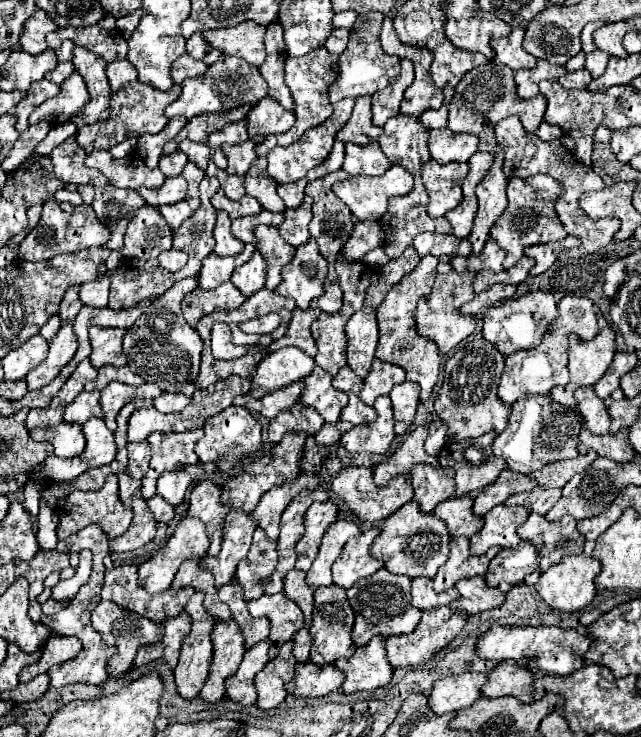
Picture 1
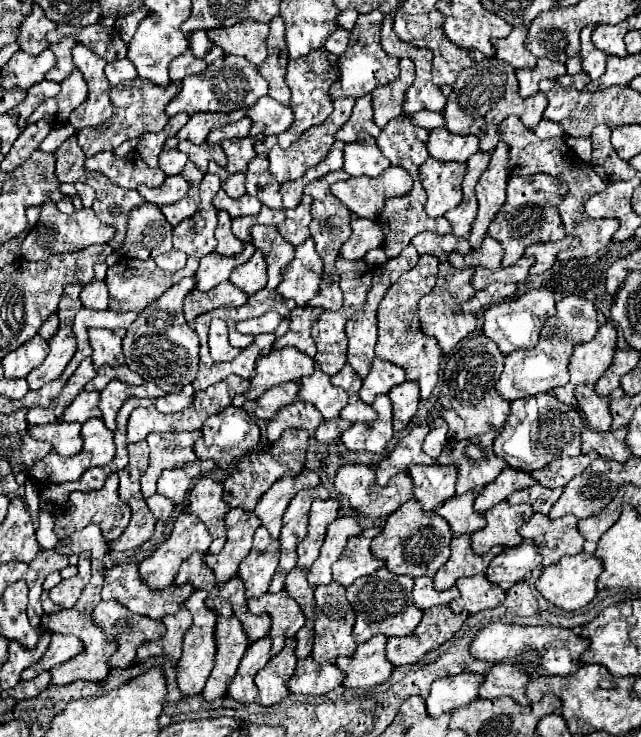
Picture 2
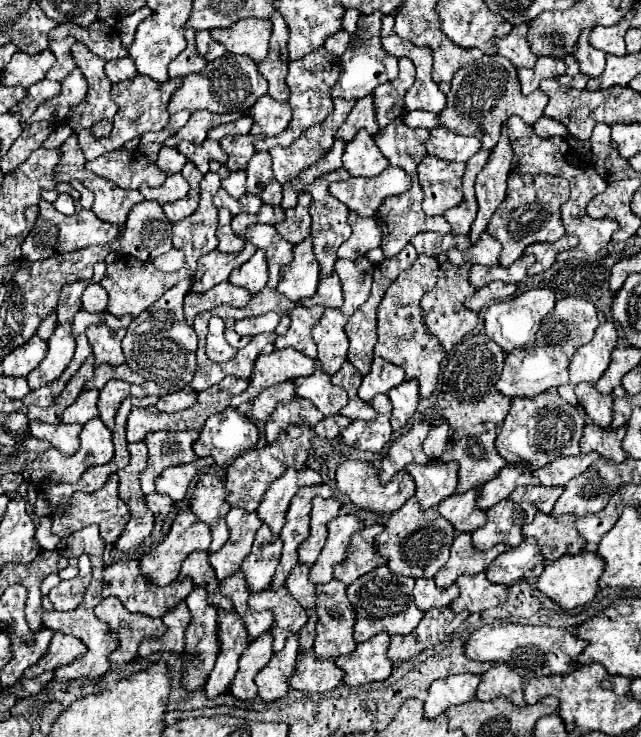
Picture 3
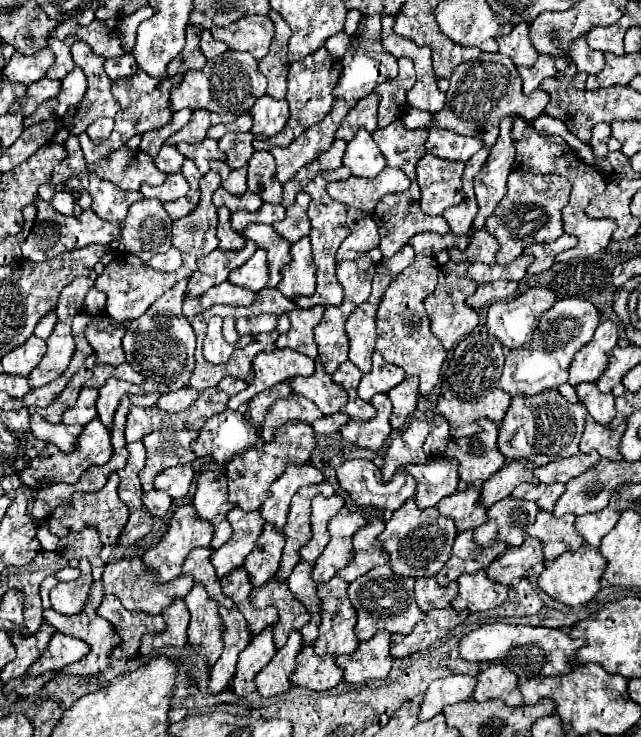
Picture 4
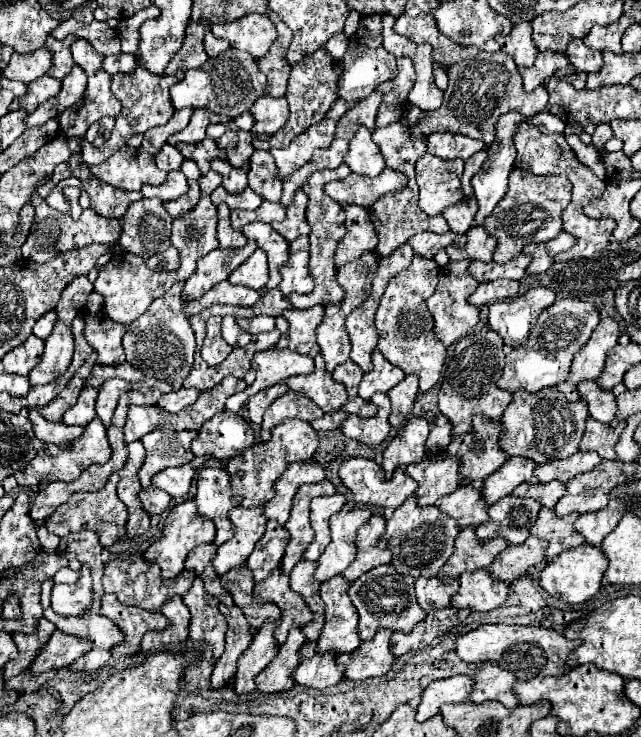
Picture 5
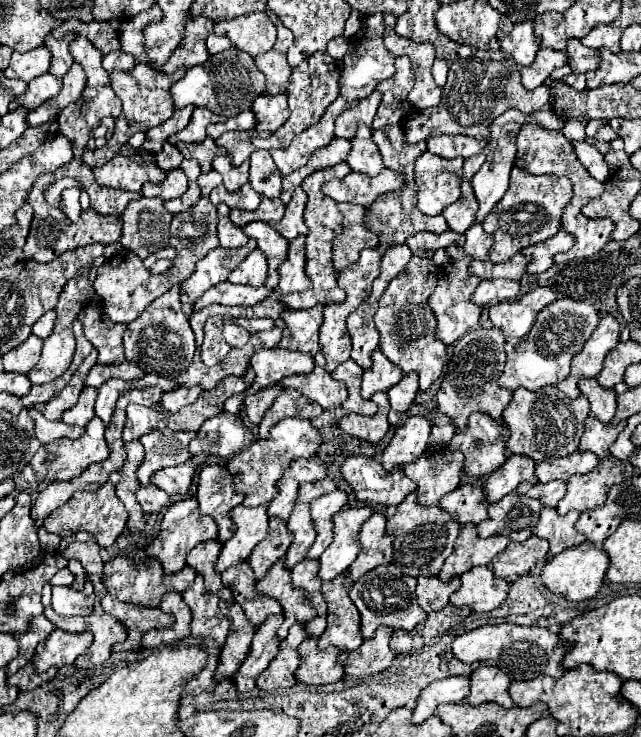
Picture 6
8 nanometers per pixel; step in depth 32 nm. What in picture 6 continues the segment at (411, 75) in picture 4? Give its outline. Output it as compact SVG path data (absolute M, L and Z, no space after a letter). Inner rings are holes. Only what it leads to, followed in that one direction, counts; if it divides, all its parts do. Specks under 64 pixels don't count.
M408 56L396 58L396 76L380 82L376 88L382 92L382 102L374 118L374 128L384 128L388 124L398 124L410 112L408 92L414 84L414 72Z

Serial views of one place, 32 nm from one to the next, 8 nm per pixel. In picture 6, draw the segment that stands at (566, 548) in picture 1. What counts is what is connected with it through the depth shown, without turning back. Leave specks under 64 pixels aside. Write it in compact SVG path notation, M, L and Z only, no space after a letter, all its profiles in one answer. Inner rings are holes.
M542 508L540 512L540 520L536 524L536 528L532 530L538 538L546 538L550 542L550 550L548 550L548 558L554 558L556 554L564 552L566 548L578 546L584 542L584 536L580 532L576 532L574 522L578 520L578 512L572 510L566 516L556 514L554 508Z

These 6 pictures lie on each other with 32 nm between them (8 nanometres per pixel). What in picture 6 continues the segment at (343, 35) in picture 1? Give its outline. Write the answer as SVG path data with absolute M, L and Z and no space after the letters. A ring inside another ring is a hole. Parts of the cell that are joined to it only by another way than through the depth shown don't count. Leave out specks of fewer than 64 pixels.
M338 36L336 40L330 40L328 42L328 54L332 56L332 58L338 58L338 60L342 60L342 56L346 54L346 48L348 48L348 40L344 40L342 36Z

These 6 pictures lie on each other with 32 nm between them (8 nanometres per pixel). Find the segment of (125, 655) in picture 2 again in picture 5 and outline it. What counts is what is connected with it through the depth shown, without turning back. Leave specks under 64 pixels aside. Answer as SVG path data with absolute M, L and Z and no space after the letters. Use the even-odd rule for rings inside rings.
M102 596L102 616L108 616L124 634L124 642L112 648L112 656L132 656L140 650L140 640L150 630L168 628L168 620L160 612L146 612L142 608L126 608L116 596Z

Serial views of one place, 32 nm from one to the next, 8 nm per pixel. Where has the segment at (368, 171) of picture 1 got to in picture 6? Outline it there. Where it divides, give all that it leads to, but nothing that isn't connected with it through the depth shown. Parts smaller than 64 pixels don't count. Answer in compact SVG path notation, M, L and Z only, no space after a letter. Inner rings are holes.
M364 124L358 126L358 132L352 140L352 150L346 156L346 164L354 172L362 172L368 176L376 176L384 168L382 156L378 152L376 144L372 142L372 130L368 126L364 126Z

